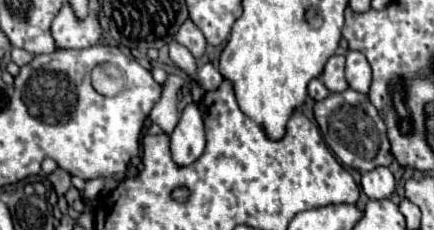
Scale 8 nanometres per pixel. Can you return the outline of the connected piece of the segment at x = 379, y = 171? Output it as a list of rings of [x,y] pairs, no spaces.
[[[384,166],[374,168],[372,172],[362,174],[362,190],[370,200],[382,200],[382,198],[390,198],[396,192],[396,180],[392,176],[392,172]]]

